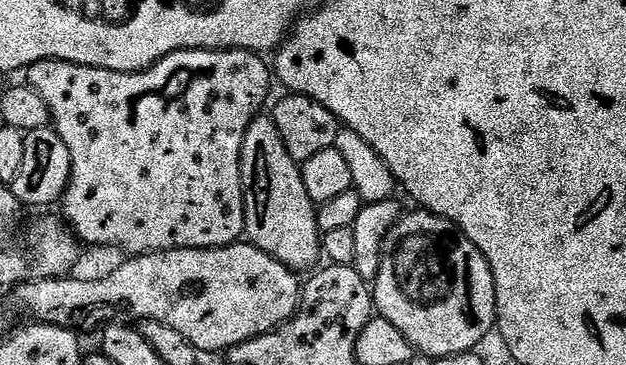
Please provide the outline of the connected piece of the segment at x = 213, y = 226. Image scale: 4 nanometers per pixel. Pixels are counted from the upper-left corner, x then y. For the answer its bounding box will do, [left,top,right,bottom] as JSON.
[27,48,271,257]

